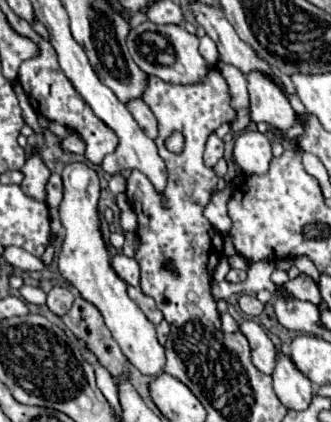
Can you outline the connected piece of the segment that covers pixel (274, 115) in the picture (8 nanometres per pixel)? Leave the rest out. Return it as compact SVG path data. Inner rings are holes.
M258 71L248 73L246 81L250 93L252 121L268 123L280 131L288 131L296 125L296 113L278 85L274 85L268 77Z

